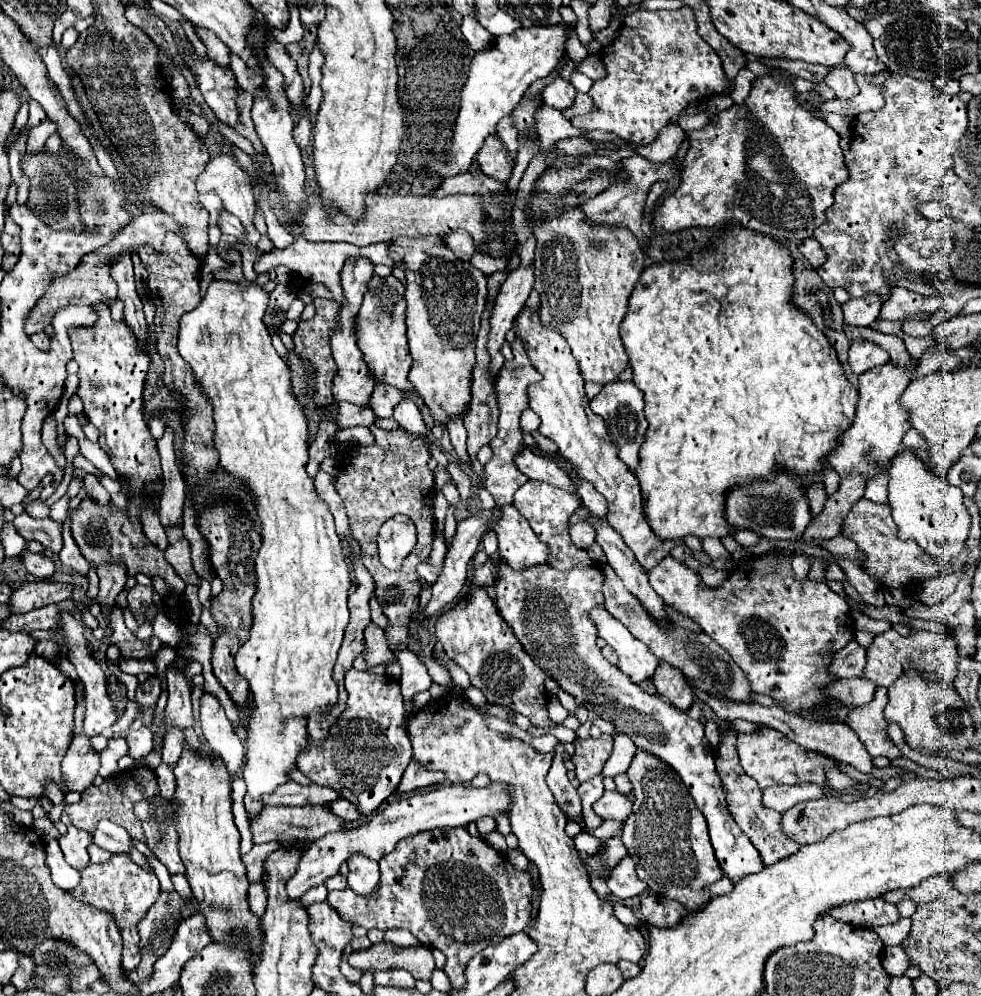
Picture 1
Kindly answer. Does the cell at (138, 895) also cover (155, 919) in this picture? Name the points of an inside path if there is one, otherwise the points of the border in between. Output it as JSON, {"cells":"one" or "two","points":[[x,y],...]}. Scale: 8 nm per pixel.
{"cells":"two","points":[[128,974],[135,970],[135,967],[139,965],[141,960],[138,924],[145,918],[147,911],[159,898],[160,891]]}

